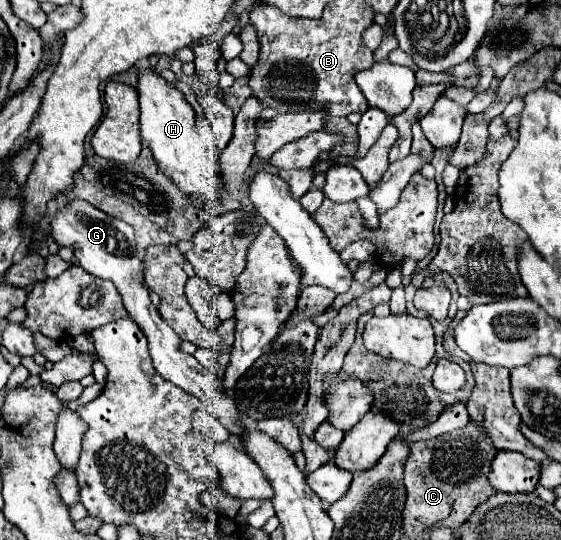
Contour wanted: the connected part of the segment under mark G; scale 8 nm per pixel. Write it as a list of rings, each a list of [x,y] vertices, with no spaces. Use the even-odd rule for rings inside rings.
[[[70,200],[64,206],[60,206],[56,210],[56,214],[52,216],[50,236],[54,238],[54,242],[60,248],[68,246],[74,250],[78,266],[82,266],[84,270],[88,270],[90,274],[94,274],[98,278],[112,280],[116,284],[118,292],[124,298],[124,306],[130,312],[130,318],[136,324],[140,324],[140,328],[144,330],[144,334],[148,338],[154,368],[168,382],[176,384],[182,390],[190,392],[192,396],[200,398],[204,406],[214,406],[218,420],[230,430],[230,434],[240,436],[238,410],[236,410],[234,402],[224,394],[222,380],[210,368],[202,366],[192,354],[186,354],[180,350],[180,342],[182,342],[180,336],[176,336],[176,332],[172,332],[172,328],[160,316],[158,308],[152,306],[150,294],[144,288],[144,278],[142,278],[144,268],[142,268],[142,260],[136,256],[136,240],[134,240],[132,228],[126,222],[116,220],[116,218],[108,216],[106,212],[100,212],[86,200]]]

